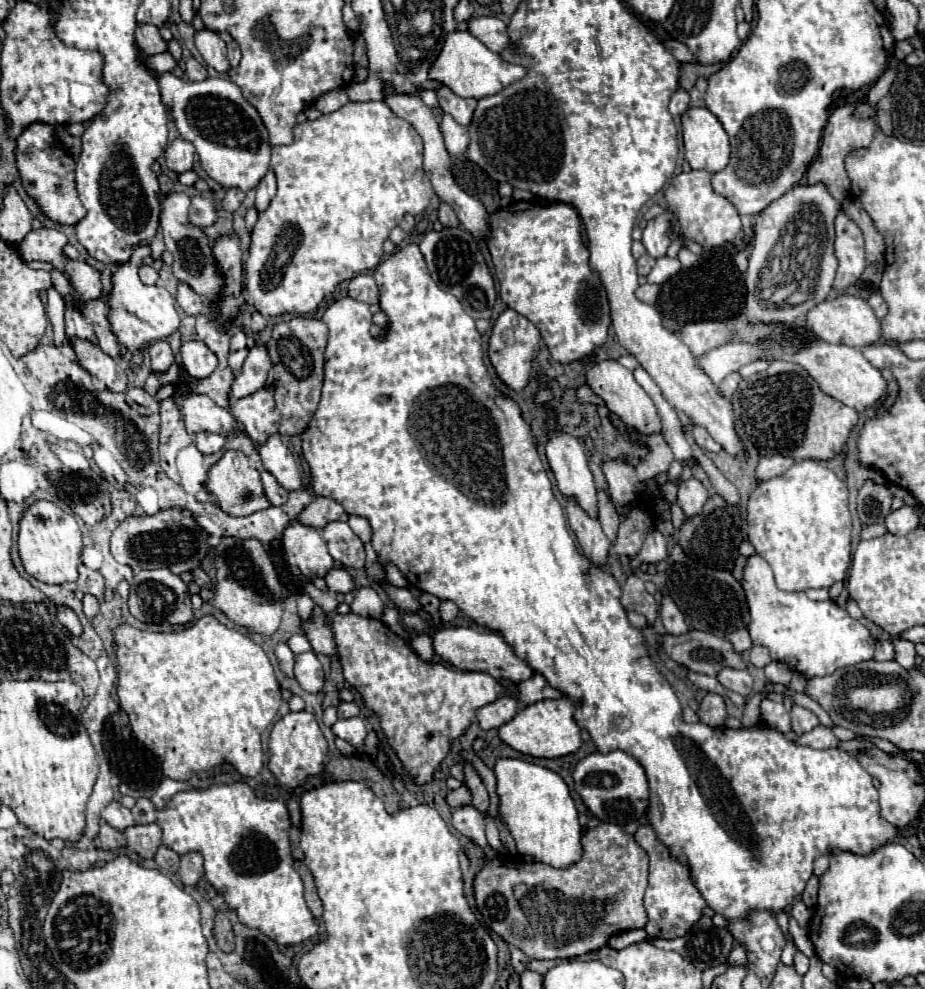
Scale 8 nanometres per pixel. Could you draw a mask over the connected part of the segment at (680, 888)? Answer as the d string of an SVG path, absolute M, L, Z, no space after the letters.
M650 825L638 827L634 839L650 857L650 883L644 895L644 909L648 913L648 923L644 929L652 937L662 937L662 939L680 937L702 917L702 909L706 907L706 903L700 897L696 885L692 883L688 869L670 857L668 849L656 839L654 829Z

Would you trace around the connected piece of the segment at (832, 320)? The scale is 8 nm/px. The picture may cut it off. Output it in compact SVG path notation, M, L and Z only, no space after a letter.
M840 295L834 301L822 301L812 311L808 311L806 325L826 343L834 343L834 345L842 343L848 347L866 347L882 339L880 335L882 323L880 319L876 319L876 313L868 305L868 301L864 301L862 297L852 297L852 295Z

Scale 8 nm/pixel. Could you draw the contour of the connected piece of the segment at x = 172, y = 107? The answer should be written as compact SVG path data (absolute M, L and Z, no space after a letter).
M162 73L158 77L160 95L164 99L164 109L168 117L176 123L176 129L182 139L190 141L196 147L196 155L202 163L202 169L222 187L238 187L248 191L260 183L260 179L268 171L270 163L270 145L268 145L268 131L256 113L256 109L242 97L242 91L236 83L228 79L204 79L202 83L182 81L172 73Z

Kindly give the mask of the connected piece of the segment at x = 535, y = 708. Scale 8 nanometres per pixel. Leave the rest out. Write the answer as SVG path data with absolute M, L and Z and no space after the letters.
M566 697L544 699L544 701L538 701L538 703L532 703L524 709L520 709L512 721L504 723L498 729L498 735L506 745L510 745L512 749L516 749L524 755L546 757L546 759L564 757L564 755L576 753L578 747L582 745L580 727L576 725L572 713L574 713L574 705L570 703L570 699L566 699Z

